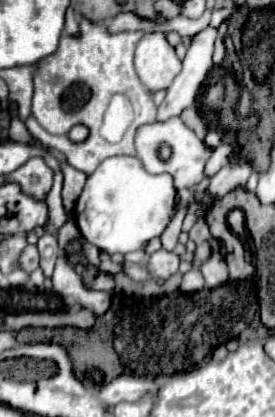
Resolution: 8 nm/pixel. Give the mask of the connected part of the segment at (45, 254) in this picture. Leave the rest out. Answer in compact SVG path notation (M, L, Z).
M42 235L36 243L38 253L40 253L40 269L44 271L46 277L52 277L54 271L54 261L60 255L60 247L58 247L58 239L54 235Z

